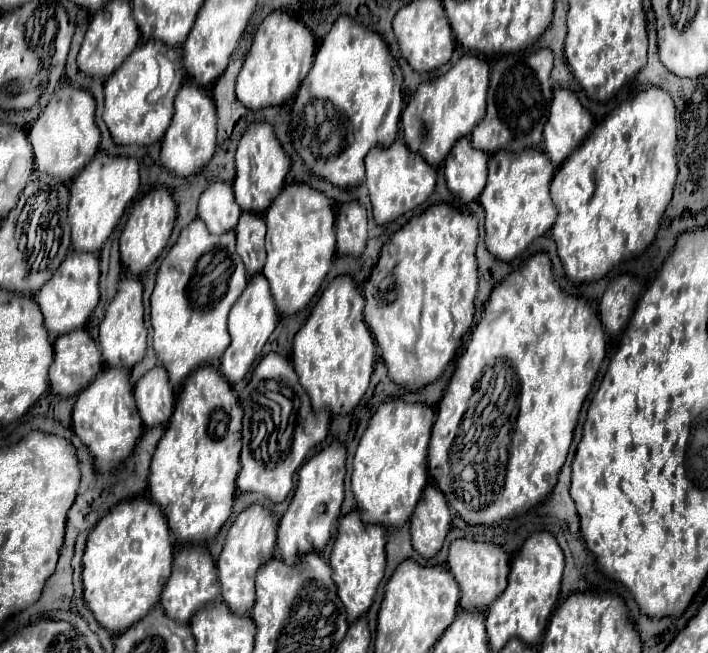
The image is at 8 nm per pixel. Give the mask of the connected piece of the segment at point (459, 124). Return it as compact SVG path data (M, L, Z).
M473 55L461 57L457 65L453 65L439 79L421 83L401 115L403 141L407 149L419 153L431 167L443 165L451 147L459 139L469 137L475 125L483 121L487 109L487 87L489 65Z

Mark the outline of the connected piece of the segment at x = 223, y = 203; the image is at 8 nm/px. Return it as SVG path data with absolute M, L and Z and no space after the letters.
M215 183L215 185L207 187L207 191L201 195L201 199L199 199L199 219L205 221L205 225L207 225L207 229L209 229L211 233L221 235L221 233L233 231L233 229L237 227L239 217L241 217L241 209L239 209L239 205L235 203L231 183Z

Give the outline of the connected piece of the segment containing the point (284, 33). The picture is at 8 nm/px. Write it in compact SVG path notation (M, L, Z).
M271 13L257 29L253 45L245 57L245 63L237 75L235 91L237 99L247 109L275 107L289 101L297 91L301 81L307 77L315 55L315 39L297 19L283 13Z

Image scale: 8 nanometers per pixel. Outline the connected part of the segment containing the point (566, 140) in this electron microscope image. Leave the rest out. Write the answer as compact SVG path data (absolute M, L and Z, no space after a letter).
M555 89L551 115L543 133L545 155L559 167L589 135L593 117L567 89Z

